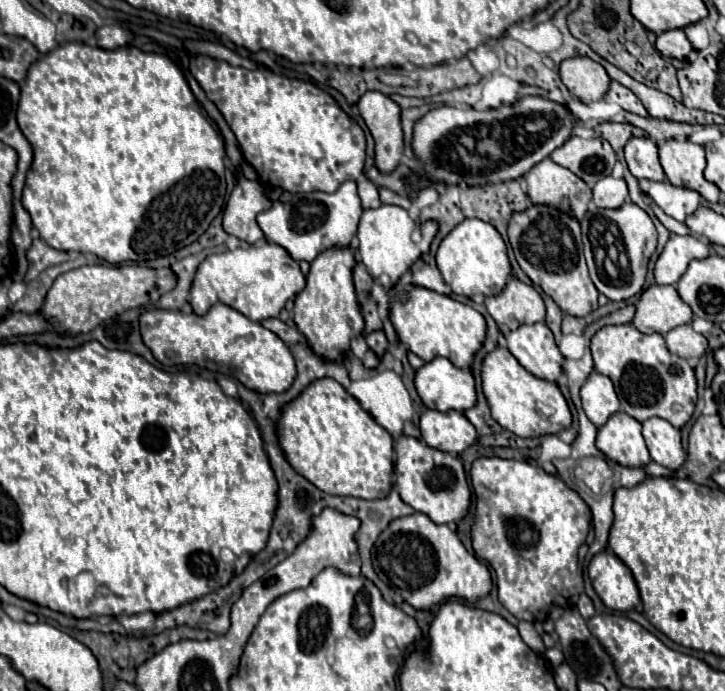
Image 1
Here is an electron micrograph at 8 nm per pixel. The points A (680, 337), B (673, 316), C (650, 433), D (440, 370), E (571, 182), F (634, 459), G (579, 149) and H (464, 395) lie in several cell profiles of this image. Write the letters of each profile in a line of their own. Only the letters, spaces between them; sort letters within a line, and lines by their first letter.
A
B
C
D H
E
F
G

